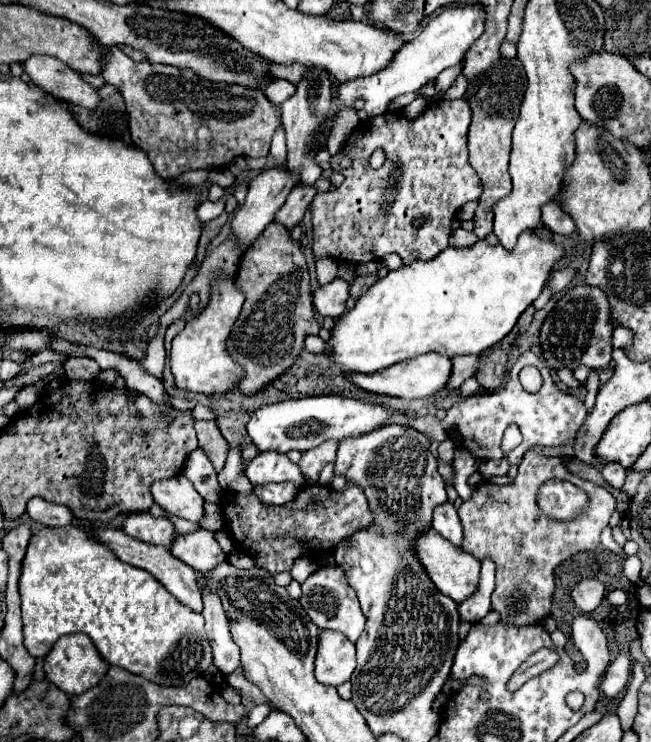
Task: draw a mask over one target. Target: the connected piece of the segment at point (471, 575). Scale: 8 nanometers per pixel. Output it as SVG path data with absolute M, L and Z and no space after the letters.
M428 529L426 533L422 533L420 541L416 541L416 555L422 561L422 565L426 567L430 579L434 581L434 585L444 595L452 597L456 603L462 603L462 601L466 601L468 597L472 597L476 593L478 581L480 581L480 561L474 559L470 553L462 551L460 547L450 545L434 529Z

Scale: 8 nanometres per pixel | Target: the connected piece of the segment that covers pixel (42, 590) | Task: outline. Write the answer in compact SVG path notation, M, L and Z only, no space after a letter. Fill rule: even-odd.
M42 527L32 535L22 561L20 597L24 647L32 657L44 657L64 635L86 633L106 663L142 675L158 685L186 685L212 665L204 617L176 601L150 573L120 561L108 545L90 537L82 527Z

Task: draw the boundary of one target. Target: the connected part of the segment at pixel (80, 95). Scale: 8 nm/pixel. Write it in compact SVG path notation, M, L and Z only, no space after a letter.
M32 55L22 61L22 69L36 87L44 93L64 99L86 109L94 109L98 105L98 95L94 87L80 79L80 75L50 55Z

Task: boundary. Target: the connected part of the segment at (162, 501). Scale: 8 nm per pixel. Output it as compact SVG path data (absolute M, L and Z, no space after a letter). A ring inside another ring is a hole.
M184 475L154 483L152 495L154 501L168 513L174 513L192 523L200 523L204 519L204 499L196 493Z

